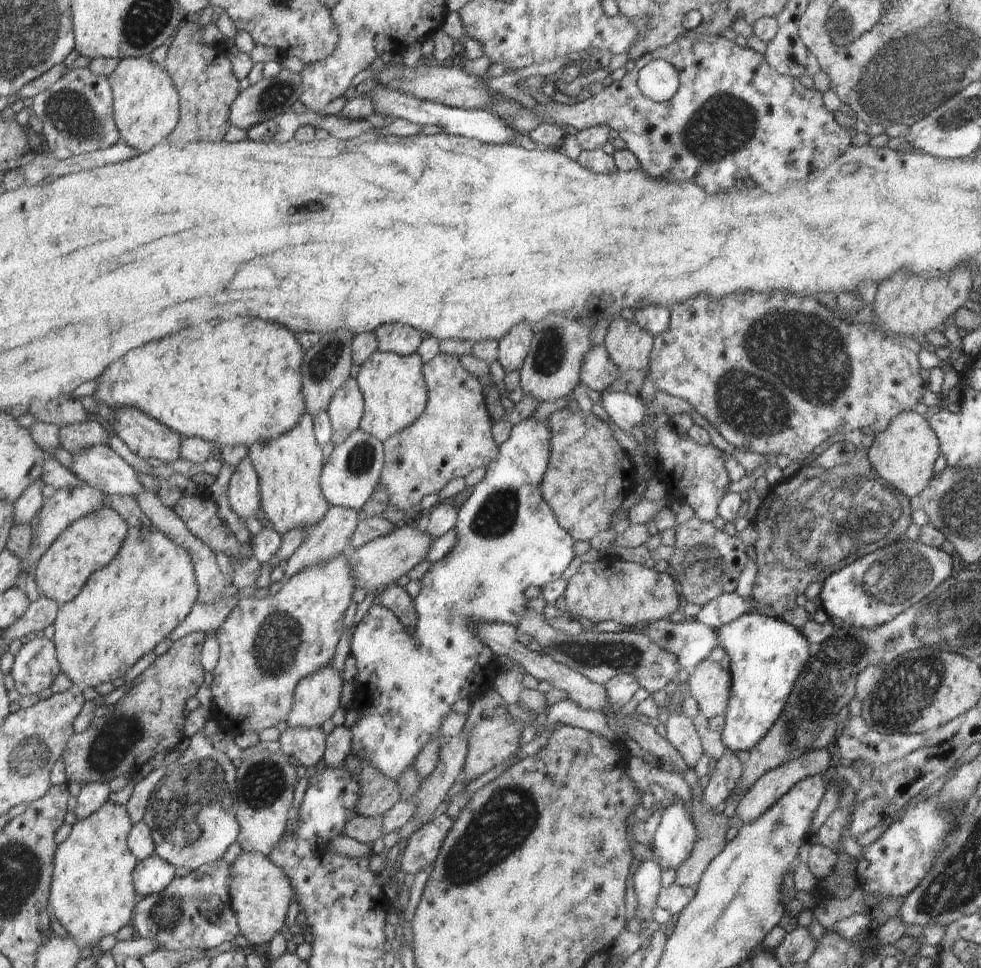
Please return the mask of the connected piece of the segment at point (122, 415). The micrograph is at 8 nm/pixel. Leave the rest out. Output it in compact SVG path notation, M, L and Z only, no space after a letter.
M118 407L113 410L113 421L105 424L128 446L132 454L144 460L148 458L158 458L164 462L180 460L182 436L141 410Z

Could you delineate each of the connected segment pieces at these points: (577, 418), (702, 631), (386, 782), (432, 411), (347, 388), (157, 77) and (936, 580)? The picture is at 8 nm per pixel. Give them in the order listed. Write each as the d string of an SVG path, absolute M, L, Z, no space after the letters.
M564 407L547 419L551 430L551 453L548 468L539 484L540 494L555 514L558 524L567 530L575 541L589 541L608 528L616 510L636 490L635 463L631 455L618 445L610 427L594 413Z
M662 619L649 622L648 631L640 634L676 654L684 675L719 646L717 628L698 620L685 624Z
M350 753L343 762L361 784L357 813L367 817L385 815L400 799L401 790L397 780L385 777L372 763Z
M438 353L423 363L427 403L422 416L403 431L383 442L385 461L381 483L390 495L390 506L419 514L420 500L439 493L451 480L466 477L472 470L487 467L499 453L492 437L492 416L488 412L480 379L470 374L456 356Z
M348 377L346 382L332 393L327 410L332 425L332 438L330 444L323 448L324 462L329 457L332 448L344 442L350 434L359 428L363 402L364 399L357 380L353 377Z
M149 57L122 59L107 76L113 96L114 122L122 140L140 153L164 142L179 119L179 96L164 66Z
M904 538L857 558L828 576L819 594L821 608L828 620L840 627L867 629L886 624L950 577L955 561L954 556L941 548Z

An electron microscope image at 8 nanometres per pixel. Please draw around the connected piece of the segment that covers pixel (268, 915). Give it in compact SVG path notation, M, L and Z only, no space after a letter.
M242 852L231 866L231 883L229 886L229 895L231 898L232 910L236 914L237 923L240 929L240 934L249 940L249 943L254 948L261 949L268 946L270 940L280 932L285 930L284 920L288 906L291 904L293 897L293 888L290 884L290 879L287 874L276 866L275 862L270 860L270 857L264 854L255 852Z

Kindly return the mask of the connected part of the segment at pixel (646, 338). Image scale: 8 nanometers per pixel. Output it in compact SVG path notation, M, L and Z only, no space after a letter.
M614 318L610 322L603 345L606 347L611 361L617 366L619 377L609 386L608 391L640 396L639 390L646 376L649 356L653 349L653 337L651 332L642 328L635 320L627 321L624 318Z

